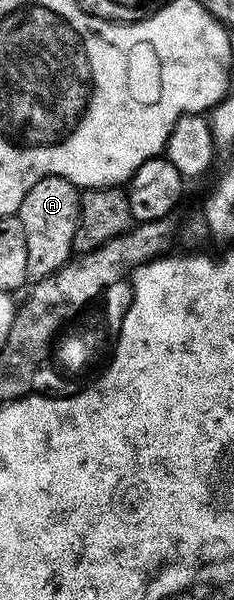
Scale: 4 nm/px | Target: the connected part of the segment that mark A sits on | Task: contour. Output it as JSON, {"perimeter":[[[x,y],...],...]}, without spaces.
{"perimeter":[[[51,174],[29,188],[25,200],[21,200],[19,205],[17,220],[27,237],[27,272],[32,279],[49,277],[69,261],[80,217],[81,194],[69,180]]]}

